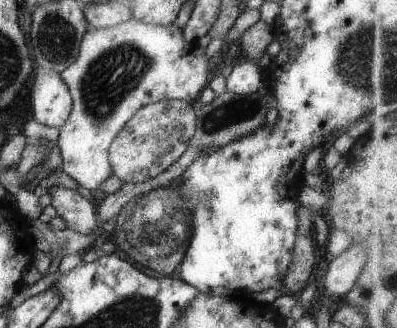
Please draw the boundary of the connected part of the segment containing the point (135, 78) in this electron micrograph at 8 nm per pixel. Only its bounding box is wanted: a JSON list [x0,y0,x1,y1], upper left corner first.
[56,18,211,197]

